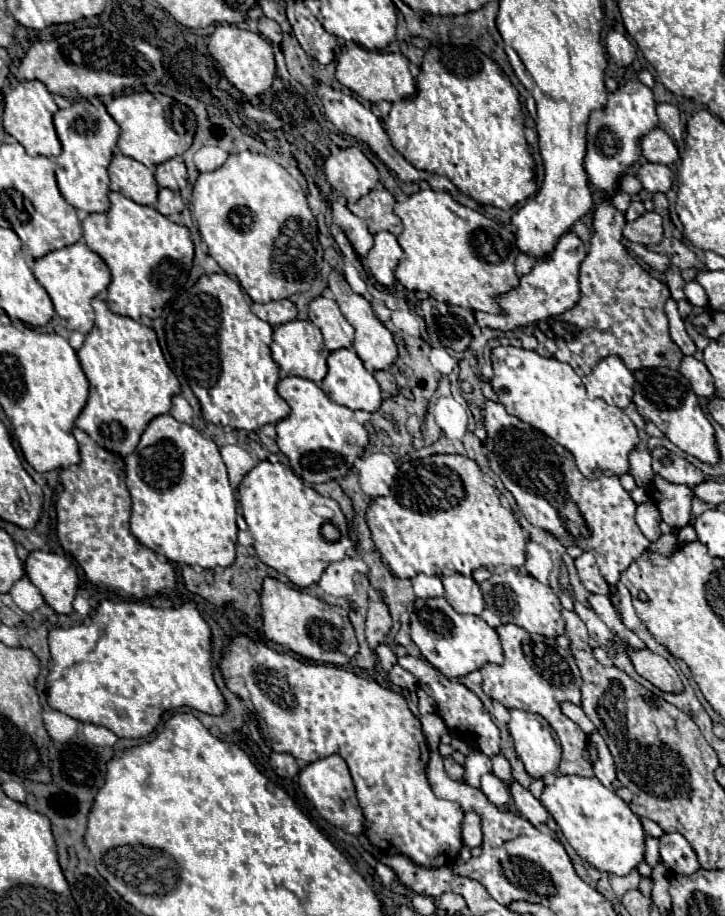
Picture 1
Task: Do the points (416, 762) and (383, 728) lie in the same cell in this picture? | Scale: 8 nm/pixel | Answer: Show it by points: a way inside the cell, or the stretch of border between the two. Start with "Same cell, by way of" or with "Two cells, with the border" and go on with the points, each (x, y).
Same cell, by way of (398, 730), (388, 733)

